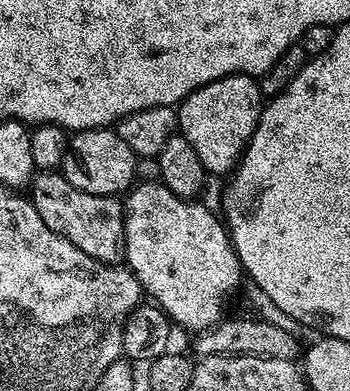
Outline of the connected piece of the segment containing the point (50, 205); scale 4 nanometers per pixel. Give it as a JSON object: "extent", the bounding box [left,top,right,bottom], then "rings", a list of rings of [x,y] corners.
{"extent":[30,170,124,264],"rings":[[[59,170],[41,171],[32,176],[30,198],[38,217],[46,221],[46,229],[66,237],[82,253],[103,263],[119,264],[124,254],[124,205],[117,196],[95,195],[74,189]]]}

